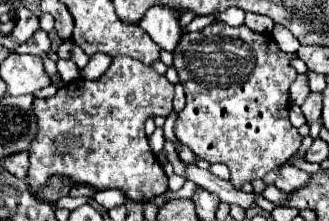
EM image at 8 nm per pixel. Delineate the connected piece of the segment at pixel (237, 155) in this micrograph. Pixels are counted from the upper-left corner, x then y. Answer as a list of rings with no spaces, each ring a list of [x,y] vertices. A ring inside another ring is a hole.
[[[224,22],[208,24],[200,32],[182,34],[178,50],[174,50],[174,68],[186,92],[186,106],[174,124],[176,138],[210,164],[226,164],[236,190],[240,190],[244,182],[264,178],[272,168],[284,164],[302,142],[302,136],[288,120],[288,88],[296,78],[296,70],[290,66],[294,58],[296,54],[280,50],[270,34],[254,32],[244,24],[228,26]]]

